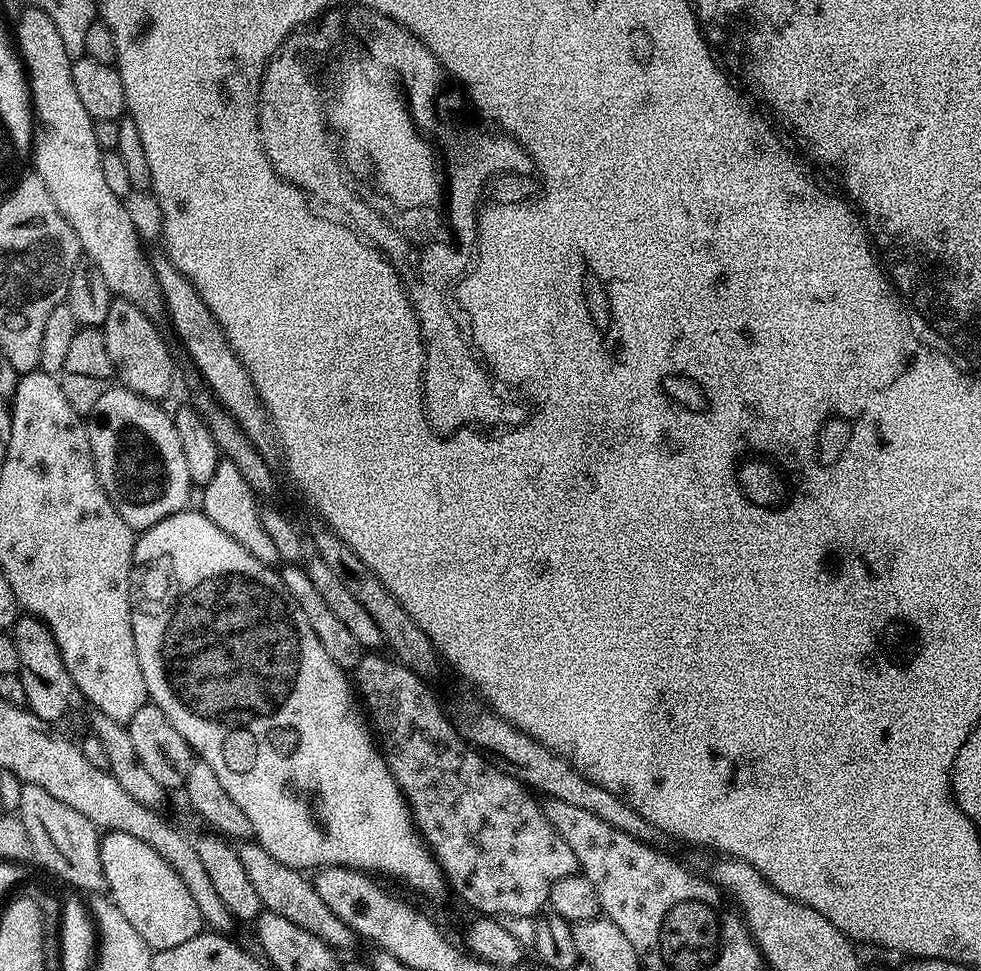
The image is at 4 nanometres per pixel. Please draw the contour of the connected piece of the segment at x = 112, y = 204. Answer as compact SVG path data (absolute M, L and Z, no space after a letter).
M24 8L20 21L14 28L14 43L23 60L24 71L27 72L29 90L31 92L32 111L35 115L34 155L36 154L35 175L42 178L50 198L57 211L80 243L81 253L89 256L91 267L106 282L108 291L113 297L132 302L138 310L142 310L152 321L159 321L165 315L164 295L160 293L160 283L156 277L153 261L148 261L144 248L140 245L140 236L136 233L136 224L128 213L125 201L110 186L102 174L102 149L94 138L93 121L86 114L86 106L78 98L78 90L74 90L73 60L66 54L66 46L62 46L62 38L58 30L54 30L54 22L42 10Z

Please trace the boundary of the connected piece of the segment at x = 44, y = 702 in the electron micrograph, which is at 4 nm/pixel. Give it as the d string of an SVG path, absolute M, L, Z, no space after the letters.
M35 614L21 615L13 623L10 635L18 652L18 669L22 686L26 690L27 707L36 716L37 721L56 720L68 708L68 699L74 696L74 685L70 674L60 657L60 646L52 636L52 630L41 617Z

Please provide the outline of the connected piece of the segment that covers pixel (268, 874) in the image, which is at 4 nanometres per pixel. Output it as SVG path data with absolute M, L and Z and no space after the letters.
M248 842L241 848L244 849L239 849L238 855L250 878L250 886L258 890L258 898L267 911L282 914L282 918L294 922L294 926L302 926L302 930L314 934L320 940L323 936L332 936L332 928L336 928L338 916L318 897L316 888L303 871L278 862L261 844Z

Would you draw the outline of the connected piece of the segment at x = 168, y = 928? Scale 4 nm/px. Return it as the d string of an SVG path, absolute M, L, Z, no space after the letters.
M109 832L101 839L100 857L110 899L122 914L126 914L130 926L142 934L149 948L159 950L182 946L182 942L190 942L190 938L200 935L199 910L185 883L149 844L130 834Z

